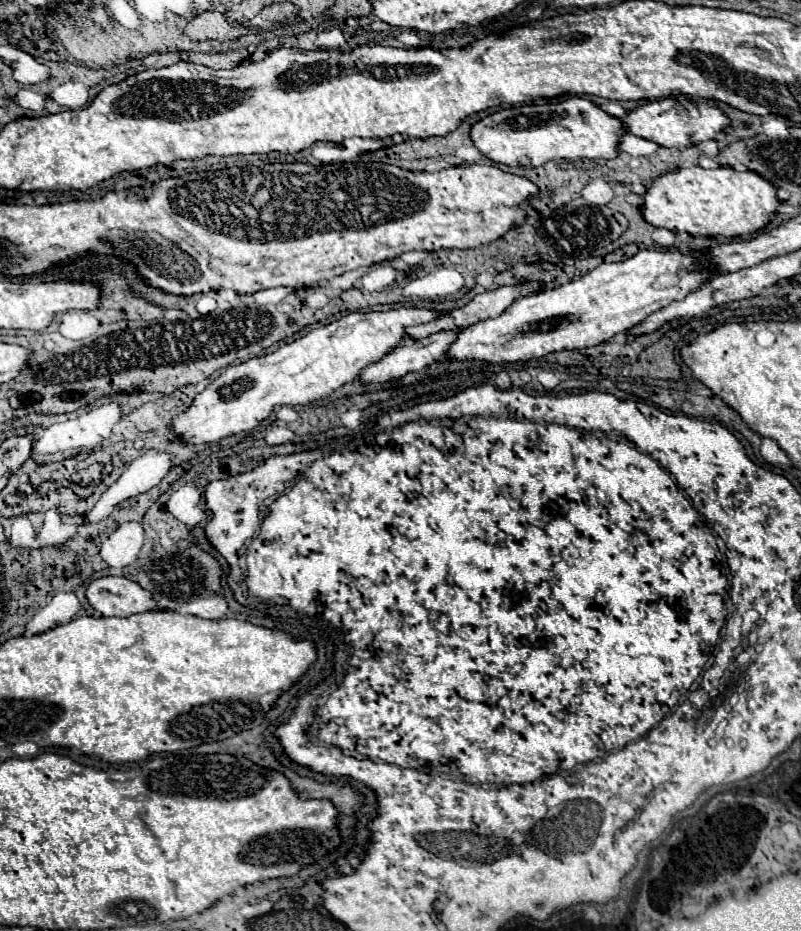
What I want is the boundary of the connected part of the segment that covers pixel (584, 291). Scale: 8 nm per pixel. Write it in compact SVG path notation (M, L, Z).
M645 248L633 258L609 264L603 262L579 280L525 296L517 300L509 312L459 330L461 336L453 342L447 356L451 360L485 360L501 364L533 360L559 350L591 348L609 342L617 334L629 332L649 314L675 300L683 300L717 274L717 266L703 250L689 250L683 254L679 250Z

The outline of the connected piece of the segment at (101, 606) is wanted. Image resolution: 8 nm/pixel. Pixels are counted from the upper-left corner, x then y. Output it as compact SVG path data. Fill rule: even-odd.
M121 576L93 580L85 596L101 616L131 616L155 608L149 592Z

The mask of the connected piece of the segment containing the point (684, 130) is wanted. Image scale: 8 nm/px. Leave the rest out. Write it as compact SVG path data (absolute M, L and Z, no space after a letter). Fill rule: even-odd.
M663 98L663 100L651 100L643 106L633 108L631 112L625 114L625 118L621 120L623 128L639 138L651 140L659 146L671 148L671 146L691 146L703 140L713 140L725 126L729 126L727 116L713 106L707 106L705 100L693 102L693 100L683 100L683 104L677 98Z

